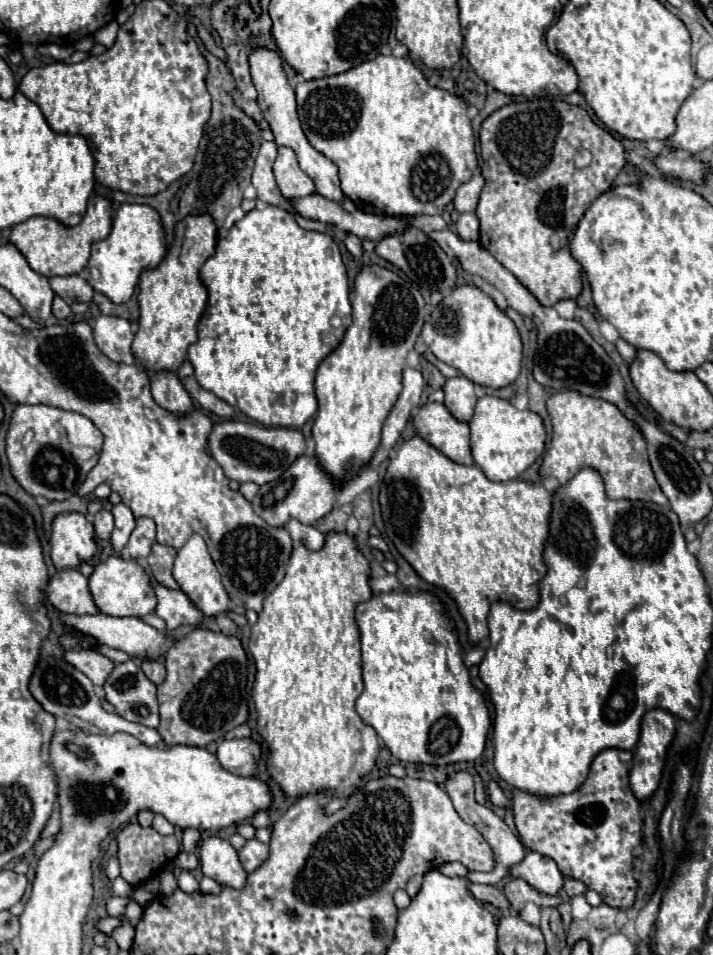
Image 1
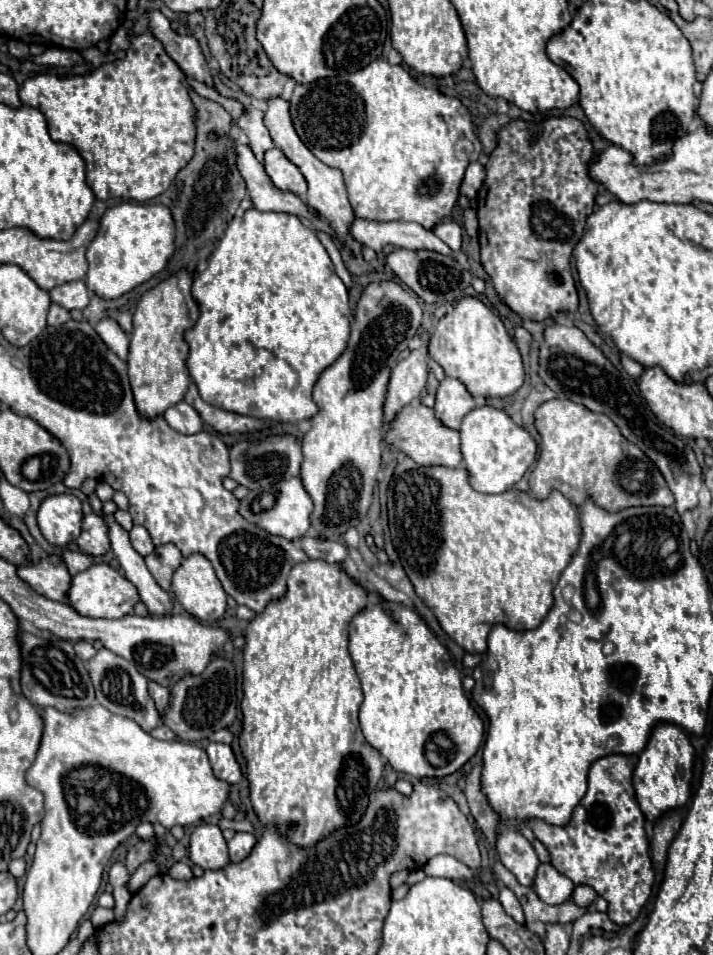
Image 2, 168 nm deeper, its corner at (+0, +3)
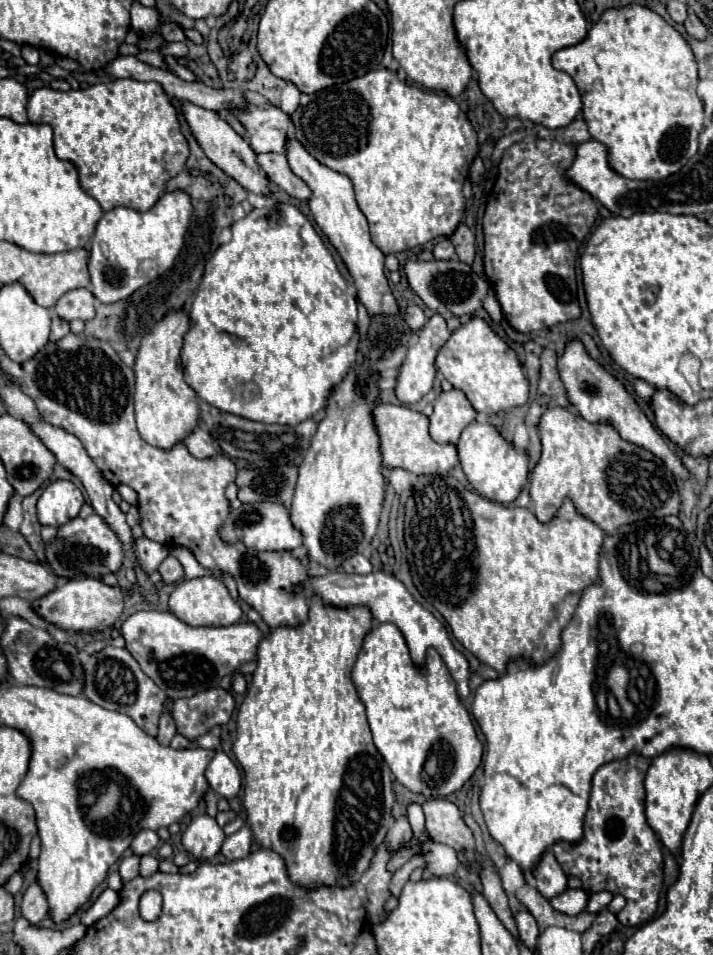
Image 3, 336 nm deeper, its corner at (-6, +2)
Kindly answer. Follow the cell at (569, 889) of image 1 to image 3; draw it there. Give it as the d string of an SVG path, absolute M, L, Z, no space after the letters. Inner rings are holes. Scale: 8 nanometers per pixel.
M602 890L602 892L596 892L596 894L590 896L586 910L592 912L592 914L598 914L598 912L600 912L602 908L606 908L610 902L612 902L612 894L608 894L608 890Z

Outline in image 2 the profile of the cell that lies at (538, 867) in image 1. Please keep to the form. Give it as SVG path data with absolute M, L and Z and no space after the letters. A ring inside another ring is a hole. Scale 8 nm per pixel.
M540 863L532 887L534 887L536 895L550 905L568 901L574 891L574 883L568 877L564 877L562 873L558 873L552 867L552 863Z

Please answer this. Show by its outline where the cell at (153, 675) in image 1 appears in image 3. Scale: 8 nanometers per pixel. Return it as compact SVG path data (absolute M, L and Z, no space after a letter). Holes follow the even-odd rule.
M168 700L168 704L166 704L166 712L160 718L160 730L158 730L158 736L156 736L156 740L162 746L168 746L170 740L174 738L174 734L176 734L176 724L174 724L174 720L170 716L170 708L172 708L172 700Z

